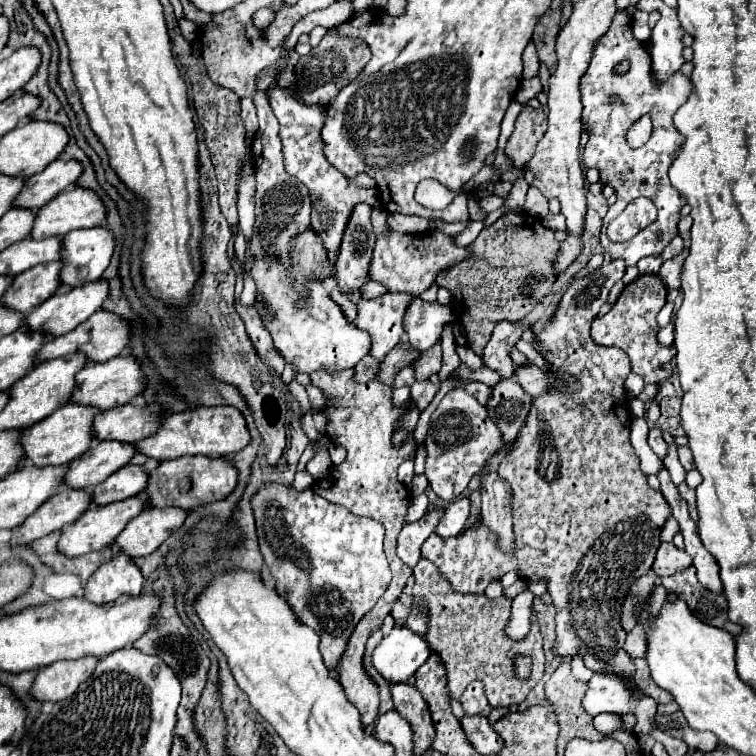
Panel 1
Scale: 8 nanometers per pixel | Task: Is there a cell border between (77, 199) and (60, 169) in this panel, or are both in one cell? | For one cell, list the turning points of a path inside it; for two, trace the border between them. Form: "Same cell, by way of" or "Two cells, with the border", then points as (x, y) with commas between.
Two cells, with the border (37, 211), (45, 206), (47, 202), (53, 200), (57, 194), (77, 183)

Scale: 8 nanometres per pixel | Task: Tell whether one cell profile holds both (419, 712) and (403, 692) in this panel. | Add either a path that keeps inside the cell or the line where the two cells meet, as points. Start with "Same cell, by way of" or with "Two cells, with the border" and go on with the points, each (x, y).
Same cell, by way of (419, 705)

